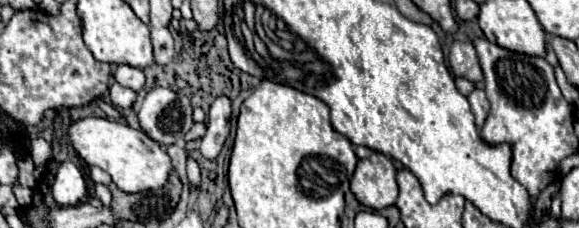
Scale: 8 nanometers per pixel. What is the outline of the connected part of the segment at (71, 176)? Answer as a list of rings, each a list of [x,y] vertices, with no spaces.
[[[70,161],[60,163],[54,185],[52,185],[52,193],[56,203],[62,207],[78,205],[80,201],[84,201],[88,191],[86,191],[86,181],[82,171]]]

